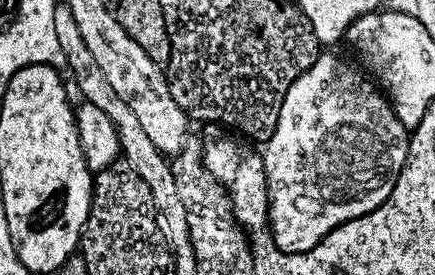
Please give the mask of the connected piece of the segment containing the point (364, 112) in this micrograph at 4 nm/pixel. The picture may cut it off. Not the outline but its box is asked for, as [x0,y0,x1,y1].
[261,55,408,252]

